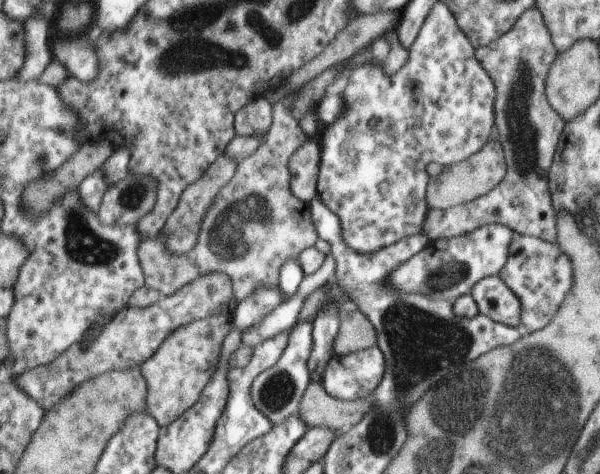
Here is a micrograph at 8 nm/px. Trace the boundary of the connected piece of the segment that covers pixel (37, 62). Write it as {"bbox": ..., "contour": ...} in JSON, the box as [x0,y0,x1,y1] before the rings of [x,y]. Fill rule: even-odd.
{"bbox":[18,16,53,82],"contour":[[[33,16],[25,21],[25,63],[18,72],[19,80],[24,82],[29,79],[37,79],[53,60],[47,42],[47,21],[39,16]]]}

